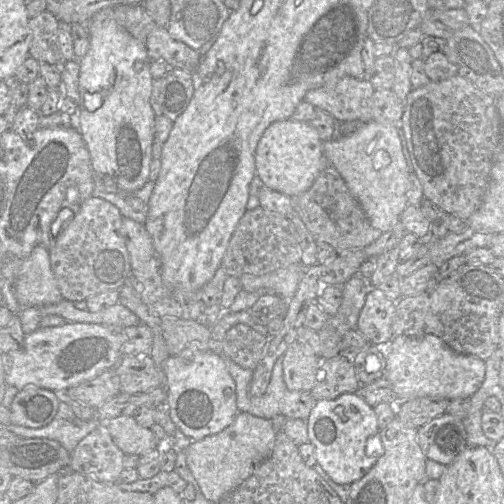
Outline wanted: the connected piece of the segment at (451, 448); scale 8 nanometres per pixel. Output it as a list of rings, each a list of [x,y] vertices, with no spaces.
[[[444,413],[418,428],[418,443],[427,459],[448,466],[467,447],[463,420]]]

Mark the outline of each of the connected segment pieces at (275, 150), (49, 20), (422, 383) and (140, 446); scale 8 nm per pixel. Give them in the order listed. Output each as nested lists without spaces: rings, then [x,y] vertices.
[[[292,118],[270,124],[255,151],[256,174],[263,185],[288,197],[308,190],[324,167],[323,143],[310,122]]]
[[[45,10],[29,19],[29,27],[33,37],[29,47],[29,56],[40,62],[46,62],[62,68],[67,62],[61,53],[58,42],[60,21]]]
[[[398,335],[392,338],[384,378],[390,381],[398,401],[419,397],[468,398],[480,388],[486,372],[484,360],[454,352],[441,338]]]
[[[120,415],[107,422],[114,443],[125,454],[144,455],[159,443],[150,428],[140,426],[131,415]]]

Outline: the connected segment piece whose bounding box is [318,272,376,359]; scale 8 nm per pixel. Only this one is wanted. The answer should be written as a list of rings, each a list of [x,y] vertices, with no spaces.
[[[357,272],[342,286],[342,303],[335,315],[328,316],[318,332],[321,341],[321,359],[340,355],[339,343],[350,330],[357,330],[359,315],[364,307],[367,294],[375,289],[369,279]]]

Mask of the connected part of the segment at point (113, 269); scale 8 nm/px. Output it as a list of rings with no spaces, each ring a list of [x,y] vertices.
[[[91,197],[81,203],[74,216],[62,224],[49,248],[51,268],[63,299],[86,300],[92,295],[120,289],[131,274],[126,237],[121,233],[123,216],[112,203]]]

